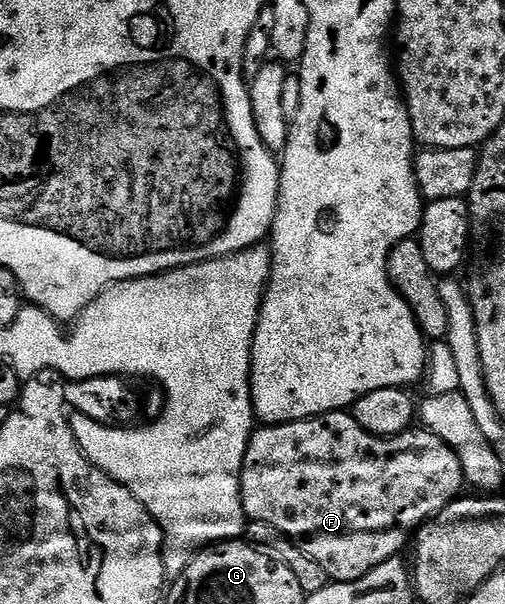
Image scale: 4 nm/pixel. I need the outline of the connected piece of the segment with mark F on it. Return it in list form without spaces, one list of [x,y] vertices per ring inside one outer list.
[[[339,411],[324,413],[321,417],[311,417],[308,421],[293,421],[287,425],[267,425],[255,428],[250,434],[250,442],[242,464],[242,509],[250,521],[263,521],[279,529],[284,536],[297,539],[300,551],[304,551],[308,559],[316,559],[316,563],[320,563],[320,567],[328,571],[331,582],[359,581],[364,579],[364,575],[380,567],[380,563],[399,556],[403,552],[401,549],[406,545],[406,532],[409,529],[417,530],[437,513],[444,511],[444,507],[457,501],[463,492],[462,485],[466,484],[467,479],[461,469],[456,451],[444,439],[438,438],[426,428],[411,427],[405,433],[395,437],[377,437],[364,431],[364,427],[360,427],[360,423],[356,423],[356,419],[349,412]]]

